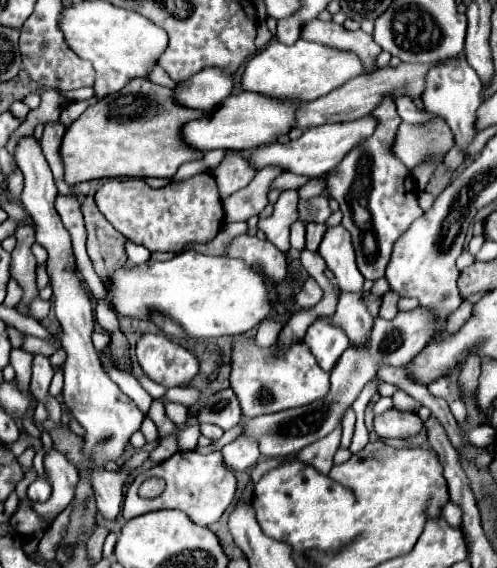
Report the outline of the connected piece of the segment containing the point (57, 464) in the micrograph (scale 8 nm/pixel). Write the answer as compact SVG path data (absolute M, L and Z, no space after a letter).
M53 448L45 456L45 472L51 480L53 494L47 502L31 502L31 508L37 514L41 514L43 518L47 518L49 522L53 522L55 516L59 512L63 512L69 506L69 502L73 500L75 488L79 482L79 472L73 470L73 466L69 466L69 462L65 462L65 456L57 454Z

